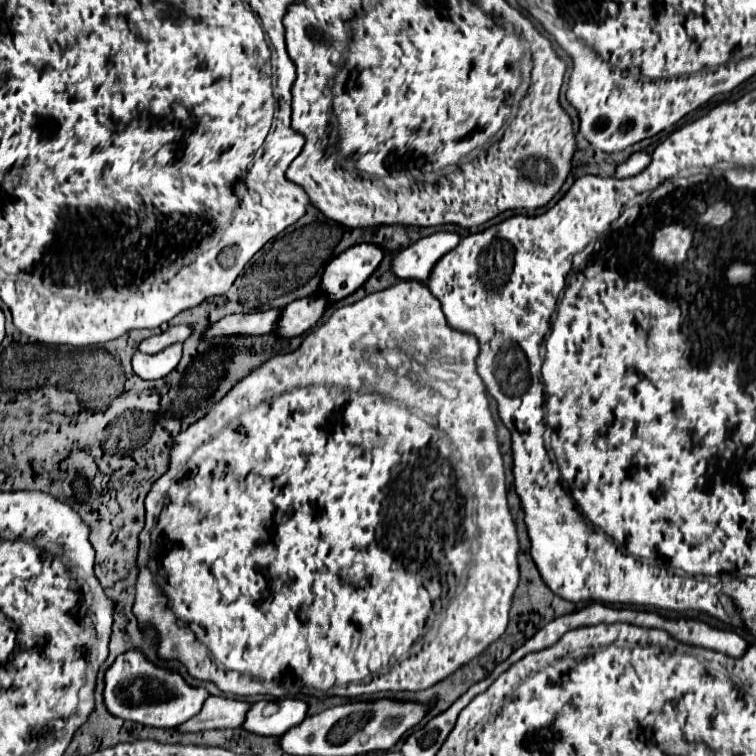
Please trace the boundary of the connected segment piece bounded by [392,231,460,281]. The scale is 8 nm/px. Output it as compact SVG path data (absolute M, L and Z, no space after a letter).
M438 231L420 241L412 243L410 247L396 253L392 261L392 271L398 279L422 279L426 281L434 263L454 249L460 243L460 235L452 231Z

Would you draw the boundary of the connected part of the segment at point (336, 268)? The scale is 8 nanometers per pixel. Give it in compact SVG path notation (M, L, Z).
M354 245L326 265L322 275L322 291L330 301L348 297L368 281L382 257L384 249L380 249L380 245Z

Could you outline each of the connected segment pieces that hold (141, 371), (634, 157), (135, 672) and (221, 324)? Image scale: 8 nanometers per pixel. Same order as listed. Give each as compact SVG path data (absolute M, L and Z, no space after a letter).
M176 343L156 355L136 353L132 357L132 369L142 379L162 379L178 365L180 357L182 357L182 343Z
M636 151L622 165L618 165L614 177L632 177L632 175L638 175L644 167L648 167L648 163L650 163L650 153L648 151Z
M132 647L116 657L104 675L104 703L106 709L122 719L136 721L150 727L176 727L200 713L204 701L210 697L206 689L190 687L184 677L172 667L154 665L138 647Z
M268 309L268 311L254 311L254 313L232 313L214 323L206 337L216 335L264 335L278 327L282 309Z

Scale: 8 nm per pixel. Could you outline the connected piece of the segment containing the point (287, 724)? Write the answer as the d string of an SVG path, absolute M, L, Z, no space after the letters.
M300 699L258 701L250 707L244 727L250 733L282 737L288 729L300 725L308 715L308 703Z

